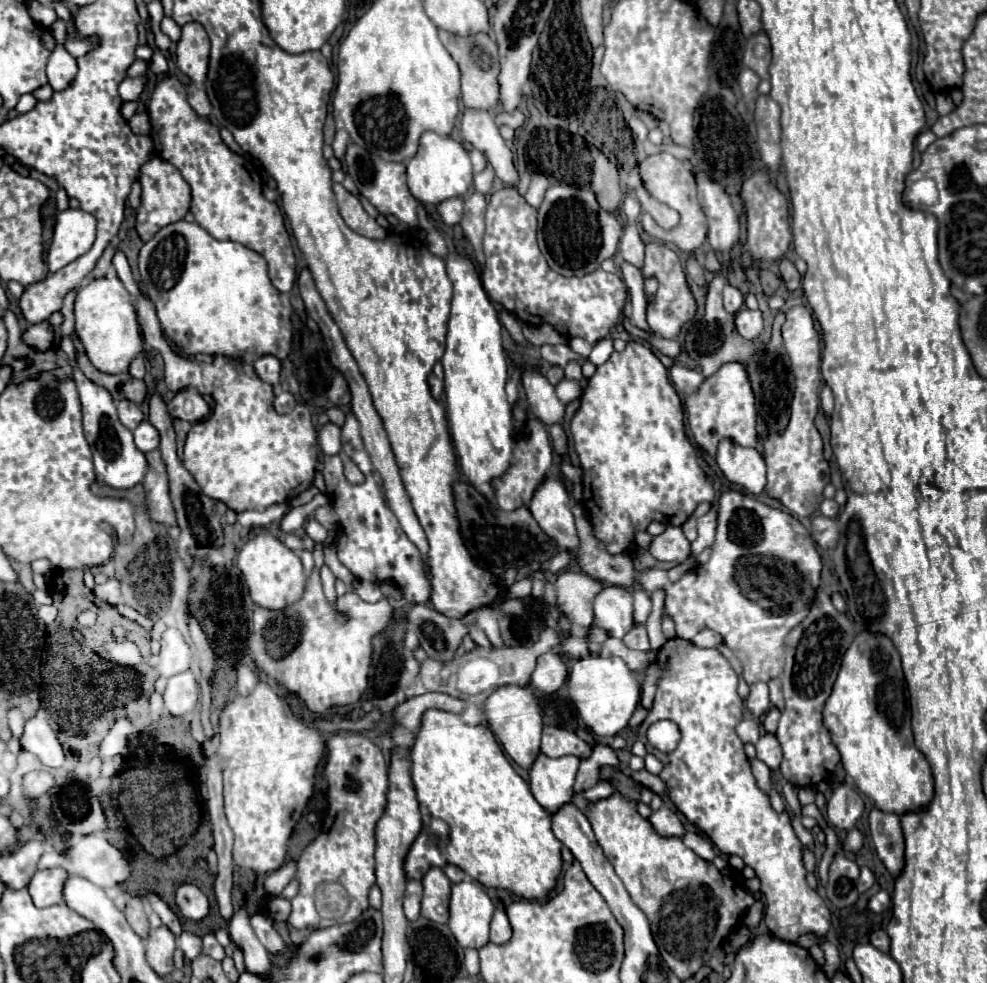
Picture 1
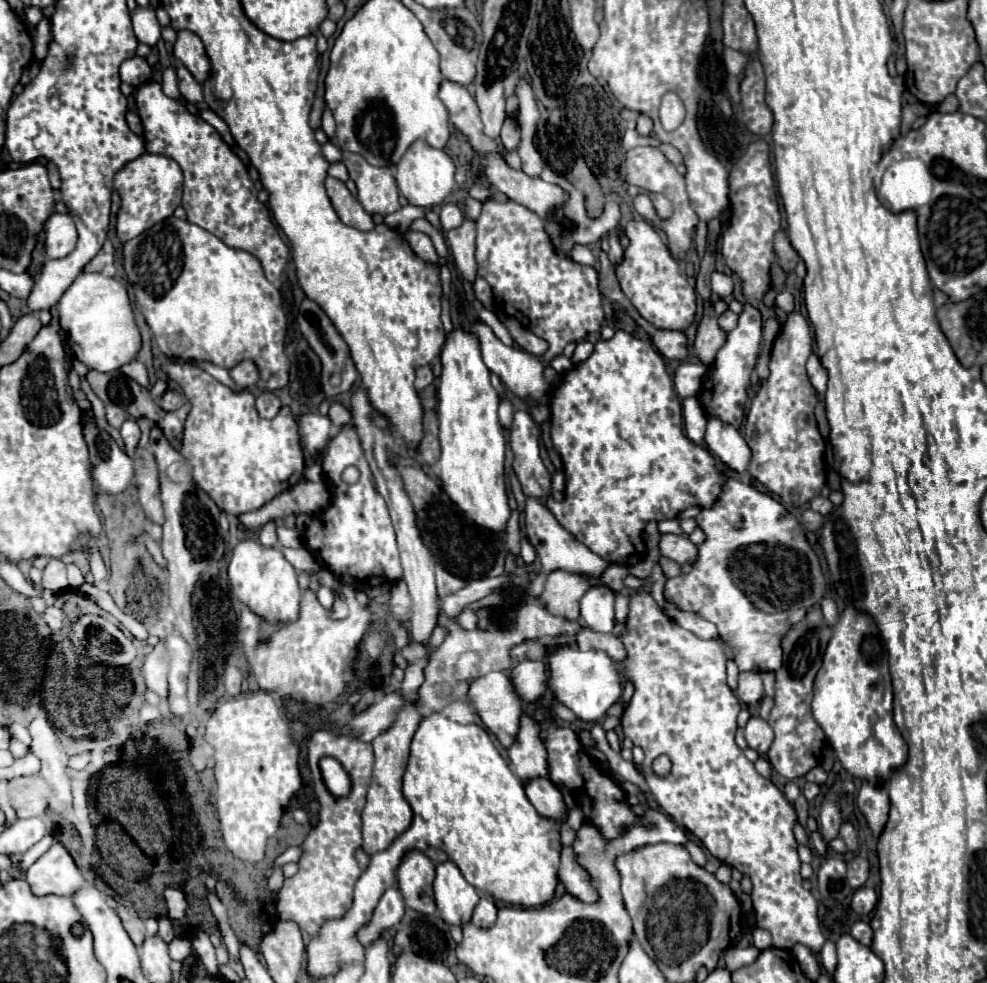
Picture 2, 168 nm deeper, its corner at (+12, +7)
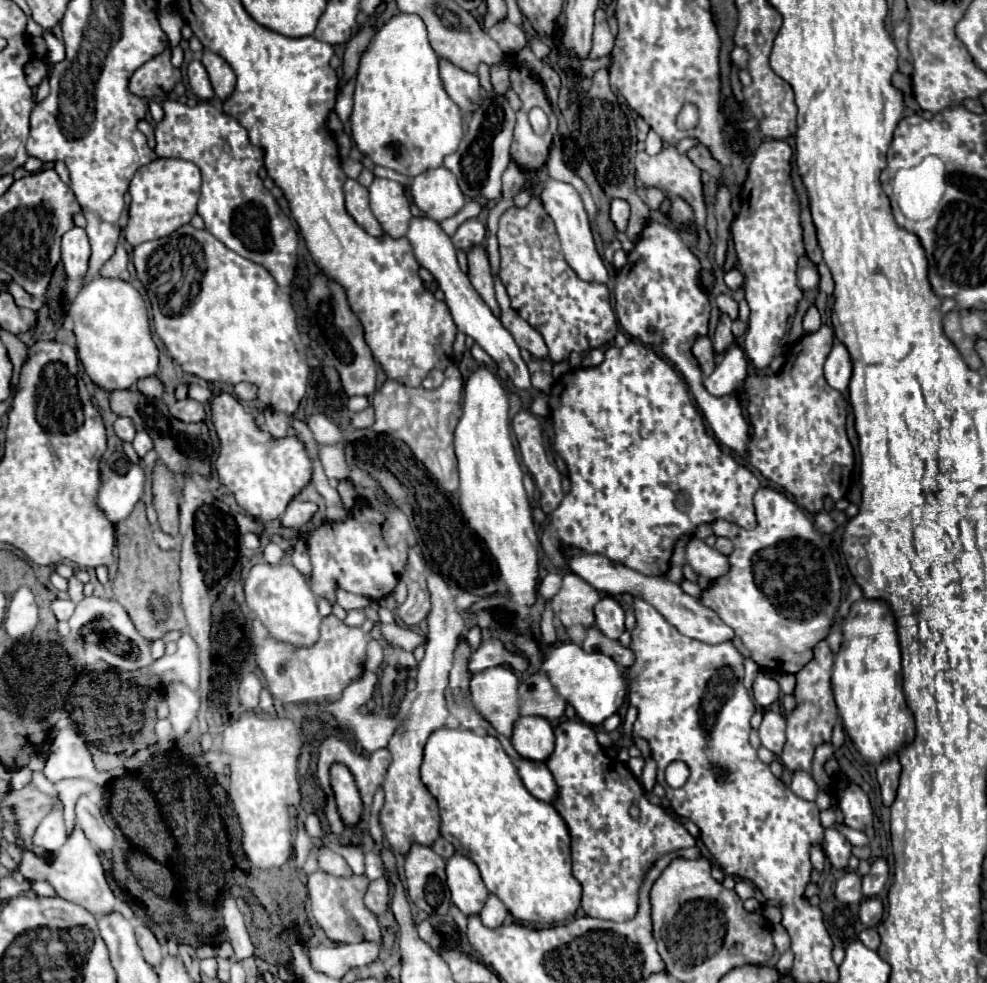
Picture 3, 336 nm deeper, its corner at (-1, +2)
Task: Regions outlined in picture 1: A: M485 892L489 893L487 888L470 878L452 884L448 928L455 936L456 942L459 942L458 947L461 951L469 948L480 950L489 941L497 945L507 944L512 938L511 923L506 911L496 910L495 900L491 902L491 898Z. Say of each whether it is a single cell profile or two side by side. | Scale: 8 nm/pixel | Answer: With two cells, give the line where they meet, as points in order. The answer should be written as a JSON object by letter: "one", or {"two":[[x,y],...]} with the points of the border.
{"A":{"two":[[496,910],[490,920],[490,940]]}}

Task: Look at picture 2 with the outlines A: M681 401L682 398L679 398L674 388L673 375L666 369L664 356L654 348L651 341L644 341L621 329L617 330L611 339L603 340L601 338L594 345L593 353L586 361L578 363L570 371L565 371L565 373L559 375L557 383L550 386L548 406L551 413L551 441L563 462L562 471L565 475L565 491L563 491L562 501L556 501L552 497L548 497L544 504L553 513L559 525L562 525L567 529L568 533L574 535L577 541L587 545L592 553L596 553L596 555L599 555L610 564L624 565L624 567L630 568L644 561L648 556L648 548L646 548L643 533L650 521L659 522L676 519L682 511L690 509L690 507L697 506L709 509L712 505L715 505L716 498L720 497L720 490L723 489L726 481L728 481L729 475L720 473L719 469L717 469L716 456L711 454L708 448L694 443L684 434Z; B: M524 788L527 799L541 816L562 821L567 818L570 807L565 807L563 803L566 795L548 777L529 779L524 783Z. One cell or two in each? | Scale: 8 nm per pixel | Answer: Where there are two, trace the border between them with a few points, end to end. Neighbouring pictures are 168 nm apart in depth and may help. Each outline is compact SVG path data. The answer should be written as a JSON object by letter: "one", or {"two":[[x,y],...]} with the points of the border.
{"A":"one","B":"one"}

